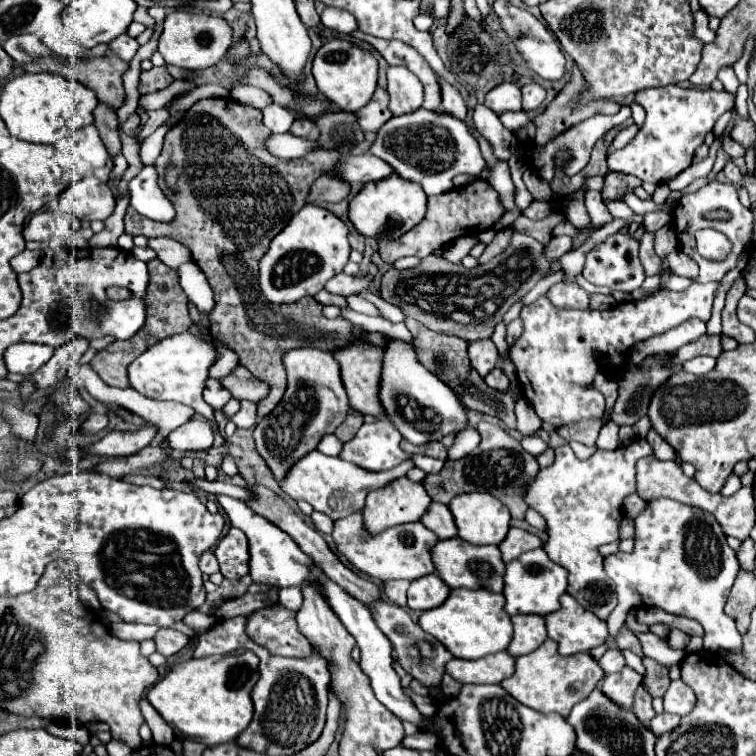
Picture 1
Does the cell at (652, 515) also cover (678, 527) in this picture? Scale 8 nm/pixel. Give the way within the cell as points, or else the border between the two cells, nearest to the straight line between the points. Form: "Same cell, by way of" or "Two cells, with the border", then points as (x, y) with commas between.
Same cell, by way of (665, 518)

